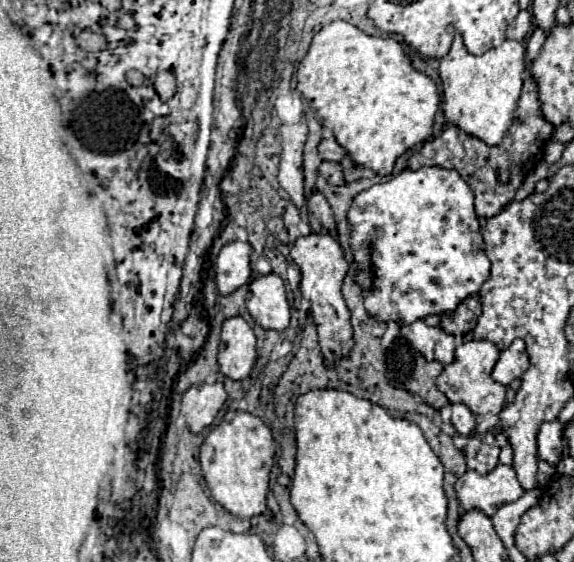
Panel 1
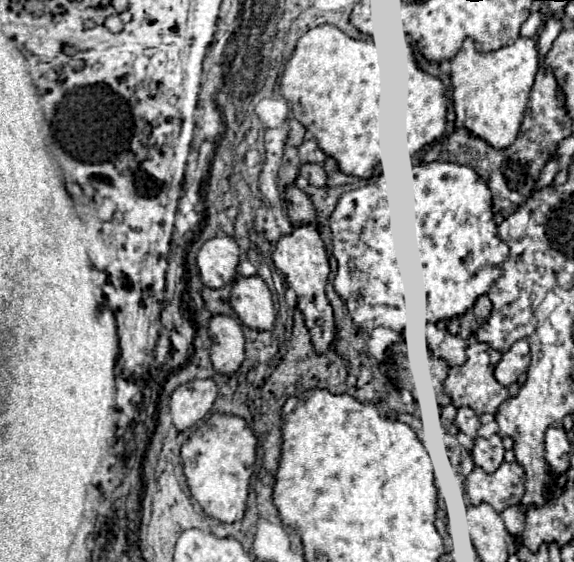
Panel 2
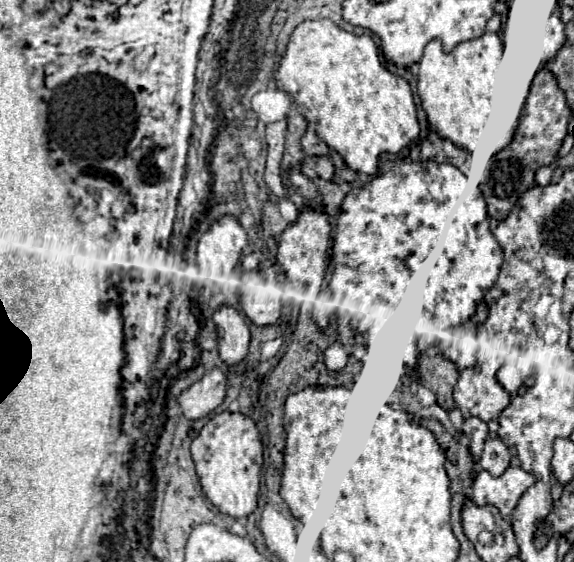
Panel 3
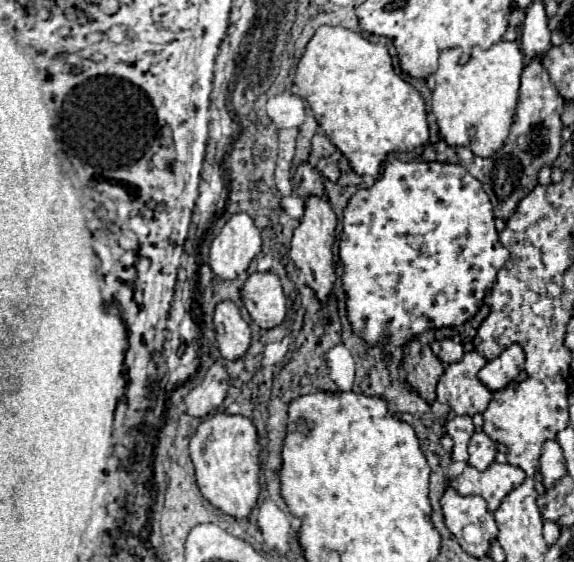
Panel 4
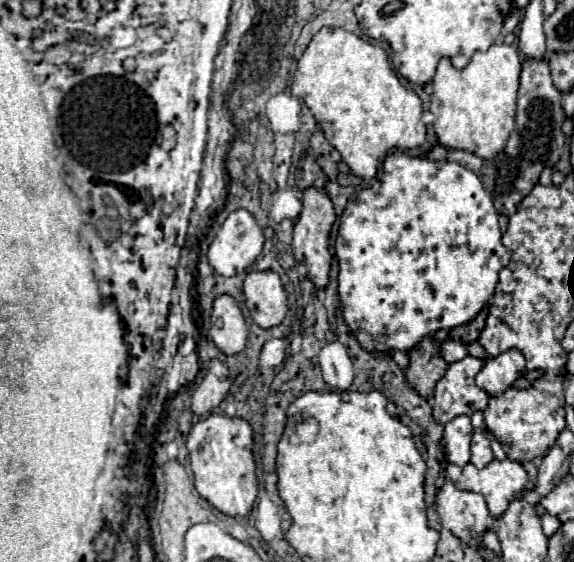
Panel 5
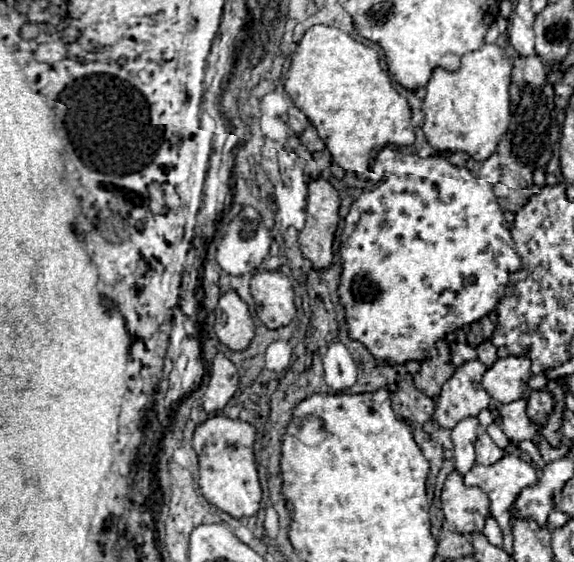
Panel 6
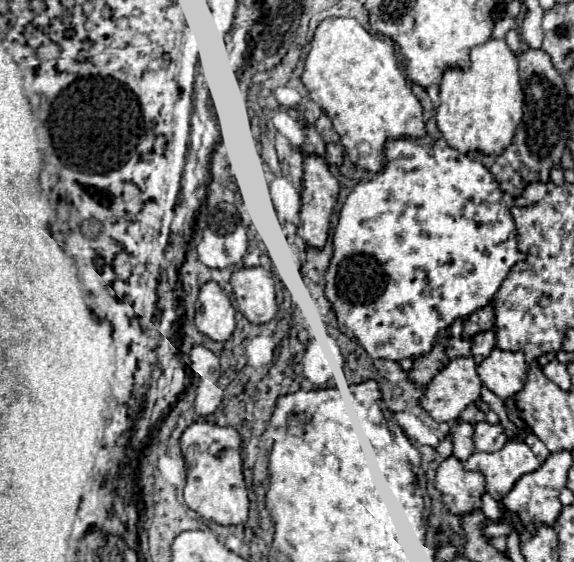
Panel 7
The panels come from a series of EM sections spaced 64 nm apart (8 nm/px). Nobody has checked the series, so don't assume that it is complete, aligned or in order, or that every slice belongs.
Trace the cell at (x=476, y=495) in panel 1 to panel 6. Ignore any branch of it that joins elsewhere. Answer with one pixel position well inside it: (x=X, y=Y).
(x=502, y=483)

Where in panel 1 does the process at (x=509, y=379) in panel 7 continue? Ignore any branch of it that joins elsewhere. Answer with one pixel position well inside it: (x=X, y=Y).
(x=513, y=361)

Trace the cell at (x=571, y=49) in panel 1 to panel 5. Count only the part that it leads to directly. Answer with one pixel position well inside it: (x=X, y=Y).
(x=567, y=68)

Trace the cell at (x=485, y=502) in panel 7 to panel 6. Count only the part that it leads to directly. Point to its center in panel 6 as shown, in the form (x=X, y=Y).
(x=492, y=531)

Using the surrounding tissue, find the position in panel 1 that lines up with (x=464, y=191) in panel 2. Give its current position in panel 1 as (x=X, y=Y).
(x=453, y=193)

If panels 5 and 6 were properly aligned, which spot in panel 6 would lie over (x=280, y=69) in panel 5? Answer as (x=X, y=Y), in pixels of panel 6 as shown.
(x=273, y=67)

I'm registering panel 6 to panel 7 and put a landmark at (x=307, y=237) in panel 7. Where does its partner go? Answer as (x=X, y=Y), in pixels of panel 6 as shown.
(x=311, y=246)

